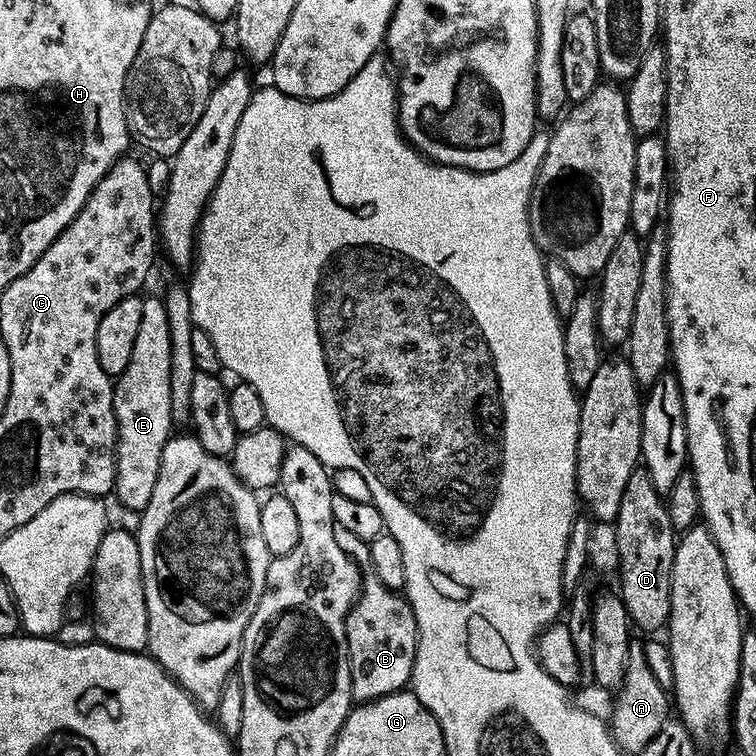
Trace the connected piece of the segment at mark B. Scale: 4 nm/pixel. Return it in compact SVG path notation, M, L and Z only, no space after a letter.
M337 524L334 530L334 538L338 542L338 547L342 550L346 550L346 554L350 559L360 567L360 595L358 599L352 603L352 609L348 612L348 617L346 618L346 642L348 643L348 661L350 662L350 678L352 679L352 699L356 704L366 704L369 700L377 700L382 698L386 694L394 694L401 690L407 689L409 687L412 678L412 667L414 666L414 658L416 657L416 623L414 622L414 616L410 616L410 609L412 609L411 604L408 603L407 599L402 602L396 600L396 604L392 602L392 598L380 594L380 587L384 584L382 578L378 578L378 574L374 574L374 562L370 558L370 550L368 549L368 541L358 538L355 534L346 530L346 526Z

